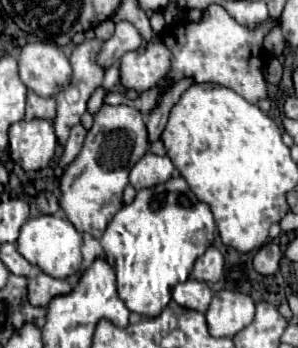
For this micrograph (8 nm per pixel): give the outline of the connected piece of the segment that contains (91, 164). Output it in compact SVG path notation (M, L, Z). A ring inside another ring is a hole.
M127 104L119 106L101 106L101 110L93 116L93 128L89 130L81 154L67 166L61 176L61 198L59 204L67 214L69 222L79 230L95 236L97 240L103 236L107 224L115 216L115 212L123 206L121 194L129 184L129 170L143 158L147 152L147 128L143 122L143 114Z

